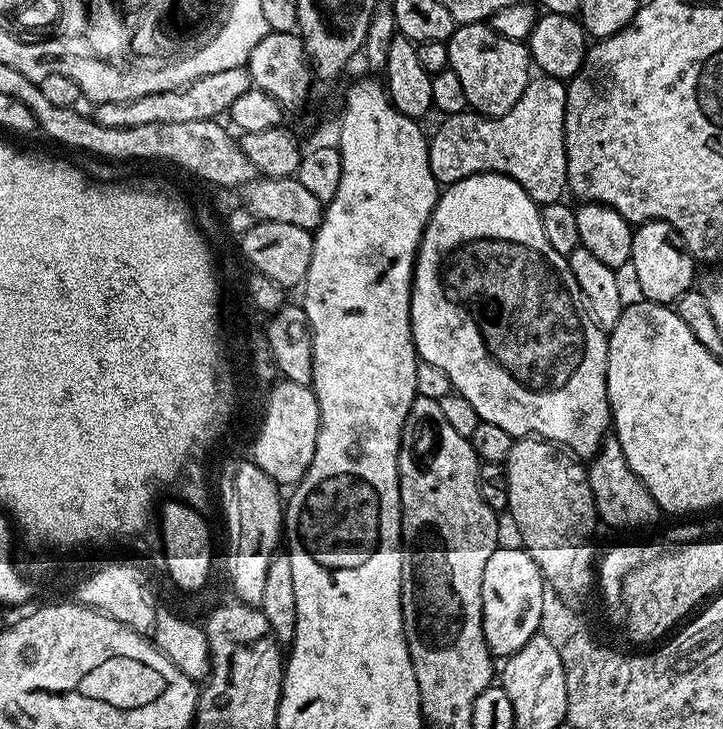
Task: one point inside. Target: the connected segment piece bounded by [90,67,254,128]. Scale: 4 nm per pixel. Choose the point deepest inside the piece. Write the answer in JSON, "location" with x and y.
{"location":[206,98]}

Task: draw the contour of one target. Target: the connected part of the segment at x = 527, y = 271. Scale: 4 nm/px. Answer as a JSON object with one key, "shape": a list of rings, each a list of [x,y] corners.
{"shape":[[[481,172],[478,176],[462,178],[458,182],[447,185],[439,193],[434,210],[428,219],[426,230],[420,239],[420,248],[416,252],[416,265],[412,271],[412,341],[420,360],[430,362],[430,366],[438,366],[446,378],[450,378],[453,389],[459,392],[470,406],[480,415],[481,420],[494,422],[494,426],[502,426],[506,434],[514,438],[535,436],[549,441],[561,449],[567,450],[573,457],[595,457],[600,445],[610,428],[610,409],[608,407],[608,337],[605,329],[592,321],[592,316],[584,306],[584,298],[580,295],[580,287],[568,265],[568,257],[558,254],[550,242],[546,242],[546,234],[542,234],[542,218],[540,208],[509,176],[499,176],[496,172]]]}

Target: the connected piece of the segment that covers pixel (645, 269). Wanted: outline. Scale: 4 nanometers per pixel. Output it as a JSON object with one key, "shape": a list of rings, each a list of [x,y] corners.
{"shape":[[[651,220],[635,225],[632,233],[631,268],[645,301],[672,306],[682,294],[686,294],[693,287],[692,279],[696,276],[698,261],[692,257],[682,234],[678,234],[678,230],[670,226],[670,222]]]}

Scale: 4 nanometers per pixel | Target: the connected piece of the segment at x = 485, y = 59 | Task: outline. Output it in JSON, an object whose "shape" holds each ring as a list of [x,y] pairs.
{"shape":[[[487,22],[457,26],[446,43],[448,68],[458,74],[471,111],[481,116],[501,116],[514,106],[514,102],[518,102],[518,98],[522,98],[522,90],[526,90],[530,79],[527,43],[503,37]]]}

